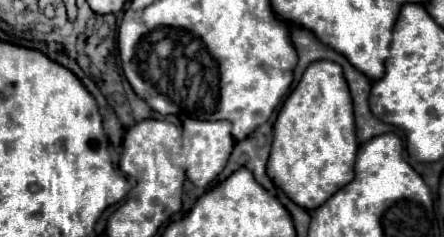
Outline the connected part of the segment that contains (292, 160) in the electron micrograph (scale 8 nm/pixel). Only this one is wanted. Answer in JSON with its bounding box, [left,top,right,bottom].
[266,61,356,211]

